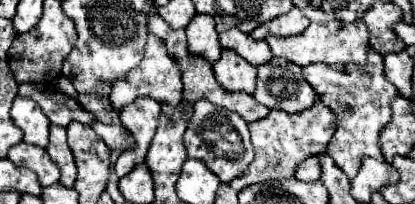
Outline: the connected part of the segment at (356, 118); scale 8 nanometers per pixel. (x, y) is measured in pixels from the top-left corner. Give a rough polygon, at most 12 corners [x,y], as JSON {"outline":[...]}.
{"outline":[[383,56],[303,74],[339,118],[327,154],[353,180],[383,160],[399,94]]}

